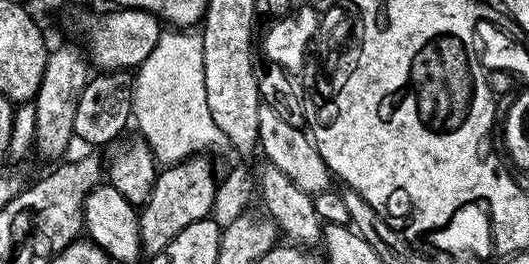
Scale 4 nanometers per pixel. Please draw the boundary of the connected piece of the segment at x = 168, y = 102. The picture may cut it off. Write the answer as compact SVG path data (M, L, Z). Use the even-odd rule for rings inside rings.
M165 28L159 36L159 44L151 48L151 56L136 67L133 87L133 117L136 129L149 141L149 148L161 164L184 162L185 159L204 155L225 142L223 132L211 120L207 108L207 88L203 76L203 40L200 33L189 28Z

